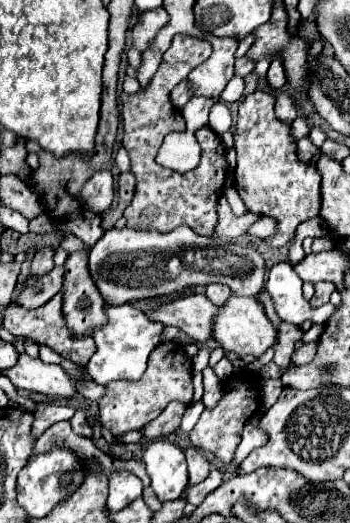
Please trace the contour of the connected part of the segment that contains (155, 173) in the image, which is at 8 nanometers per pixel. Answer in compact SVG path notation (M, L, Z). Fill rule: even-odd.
M177 35L169 47L169 51L163 57L163 63L155 77L151 79L149 87L145 91L137 91L135 95L121 93L121 115L123 115L123 147L129 151L131 157L131 171L137 177L137 189L131 205L125 209L127 227L133 229L157 229L161 233L167 233L175 229L177 225L189 223L189 227L197 235L211 237L213 229L217 225L217 201L223 193L225 175L227 175L227 161L225 161L225 145L217 137L215 131L209 127L203 127L197 131L197 141L201 145L201 163L193 171L181 175L177 171L165 169L155 161L155 155L163 143L163 137L169 131L185 131L185 121L181 117L181 111L173 107L169 101L169 93L177 85L177 81L183 81L197 65L207 61L211 55L211 43L193 35Z

